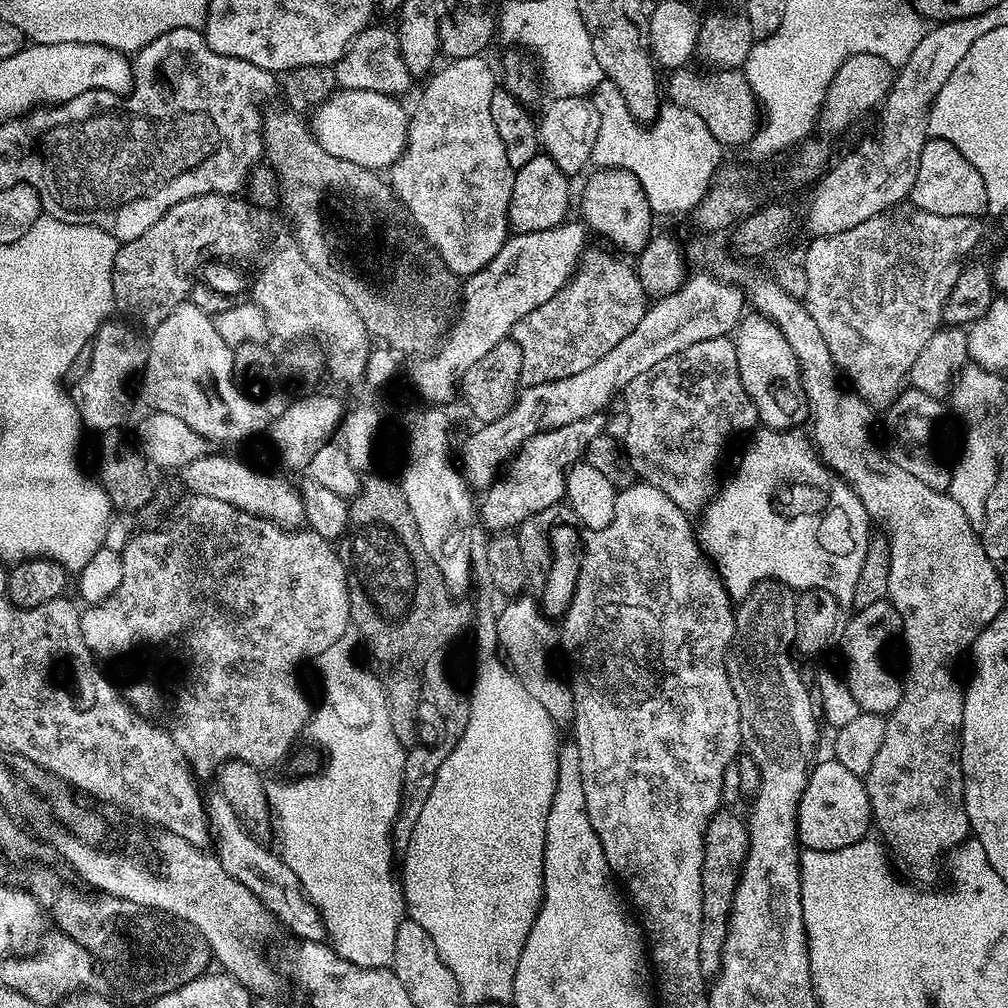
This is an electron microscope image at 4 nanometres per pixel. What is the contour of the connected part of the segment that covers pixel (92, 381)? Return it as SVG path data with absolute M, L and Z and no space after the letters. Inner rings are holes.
M109 318L100 324L99 330L90 341L88 355L88 368L71 387L70 395L79 410L81 423L88 429L94 429L94 432L108 431L114 428L120 428L123 421L130 412L130 392L125 381L134 373L136 375L143 371L146 364L146 358L149 357L148 339L135 325L122 318Z

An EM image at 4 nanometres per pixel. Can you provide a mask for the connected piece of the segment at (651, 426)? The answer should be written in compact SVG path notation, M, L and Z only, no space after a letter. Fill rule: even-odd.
M728 336L694 342L694 346L686 346L686 350L678 354L662 358L658 366L650 366L646 374L638 374L638 378L624 388L623 400L628 429L622 435L622 447L628 453L637 477L662 490L674 506L689 514L699 513L707 505L710 499L708 487L712 484L716 463L723 458L728 443L739 432L751 433L758 424L756 407L750 394L746 394L746 386L742 386L742 378L738 374L735 343Z

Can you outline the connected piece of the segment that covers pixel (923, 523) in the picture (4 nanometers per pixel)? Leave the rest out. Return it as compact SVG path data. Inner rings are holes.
M752 276L748 280L747 295L759 315L770 318L790 342L790 350L800 363L802 390L806 390L808 412L812 416L810 439L820 457L837 476L848 481L858 494L869 517L880 519L885 528L890 550L890 586L887 599L898 610L904 644L908 647L908 673L903 673L904 693L902 702L887 717L886 738L882 750L874 758L866 777L868 797L872 803L872 818L875 831L880 831L883 843L897 865L901 864L917 885L928 886L936 876L936 867L953 848L969 839L968 815L964 809L964 775L960 769L960 735L964 713L965 681L960 680L960 659L976 642L976 635L1005 608L1006 586L1000 581L994 562L984 549L981 533L971 525L962 507L958 506L948 492L930 490L914 478L914 474L902 470L898 462L876 445L872 437L873 405L863 400L845 381L832 360L830 350L818 330L814 318L810 318L803 300L790 298L782 290L779 279L768 276Z

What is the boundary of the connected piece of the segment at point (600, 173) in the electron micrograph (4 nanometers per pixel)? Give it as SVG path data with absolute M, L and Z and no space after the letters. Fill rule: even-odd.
M602 168L593 171L593 173L593 176L588 180L588 185L584 188L584 197L580 200L580 208L584 211L583 223L591 231L593 228L594 231L606 236L612 243L617 244L620 248L625 248L628 252L633 252L633 254L643 252L654 235L654 229L652 229L654 213L638 178L634 178L634 174L630 174L621 168Z

